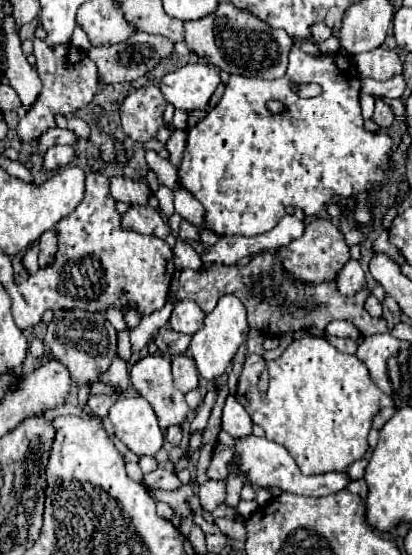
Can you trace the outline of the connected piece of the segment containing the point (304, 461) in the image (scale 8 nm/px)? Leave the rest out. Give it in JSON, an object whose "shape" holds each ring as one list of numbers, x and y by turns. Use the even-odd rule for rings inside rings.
{"shape":[[324,337,296,339,274,361,250,355,244,363,236,395,252,421,264,429,268,439,288,449,304,475,346,471,354,461,362,459,368,449,366,439,372,427,372,417,382,407,394,407,394,401,372,383,366,365,356,355,340,353]]}

